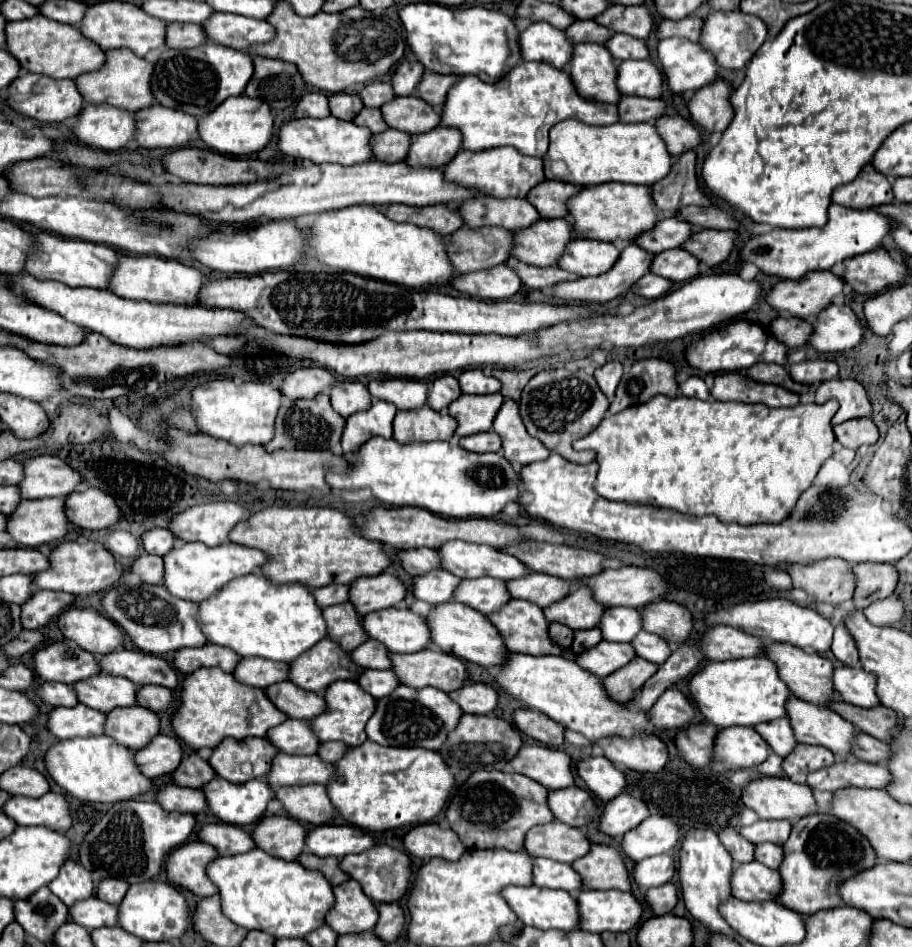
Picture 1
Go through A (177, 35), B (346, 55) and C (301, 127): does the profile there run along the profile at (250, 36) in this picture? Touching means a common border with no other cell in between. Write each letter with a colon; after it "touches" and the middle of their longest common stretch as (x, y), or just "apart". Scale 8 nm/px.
A: touches (202, 32)
B: touches (268, 40)
C: apart

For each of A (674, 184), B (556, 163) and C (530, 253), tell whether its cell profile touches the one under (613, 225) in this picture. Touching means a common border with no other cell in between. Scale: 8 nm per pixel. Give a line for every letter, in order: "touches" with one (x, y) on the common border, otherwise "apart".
A: touches (651, 199)
B: touches (617, 182)
C: touches (571, 227)

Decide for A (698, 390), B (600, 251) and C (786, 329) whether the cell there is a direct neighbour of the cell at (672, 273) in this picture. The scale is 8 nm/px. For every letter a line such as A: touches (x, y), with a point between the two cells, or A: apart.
A: apart
B: apart
C: apart

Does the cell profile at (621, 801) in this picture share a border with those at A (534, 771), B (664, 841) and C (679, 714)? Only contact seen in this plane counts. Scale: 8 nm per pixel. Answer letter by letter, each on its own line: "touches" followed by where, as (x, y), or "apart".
A: apart
B: touches (635, 827)
C: apart

